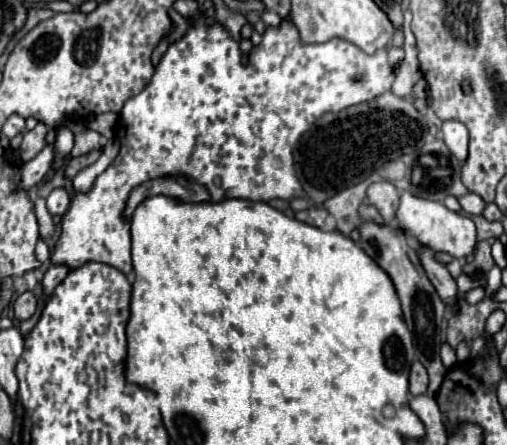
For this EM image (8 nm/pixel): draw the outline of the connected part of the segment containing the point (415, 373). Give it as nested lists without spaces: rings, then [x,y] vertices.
[[[414,360],[412,368],[410,368],[410,378],[408,378],[408,382],[410,382],[410,394],[412,394],[412,396],[424,394],[426,388],[428,388],[428,374],[426,374],[426,368],[424,368],[418,360]]]

